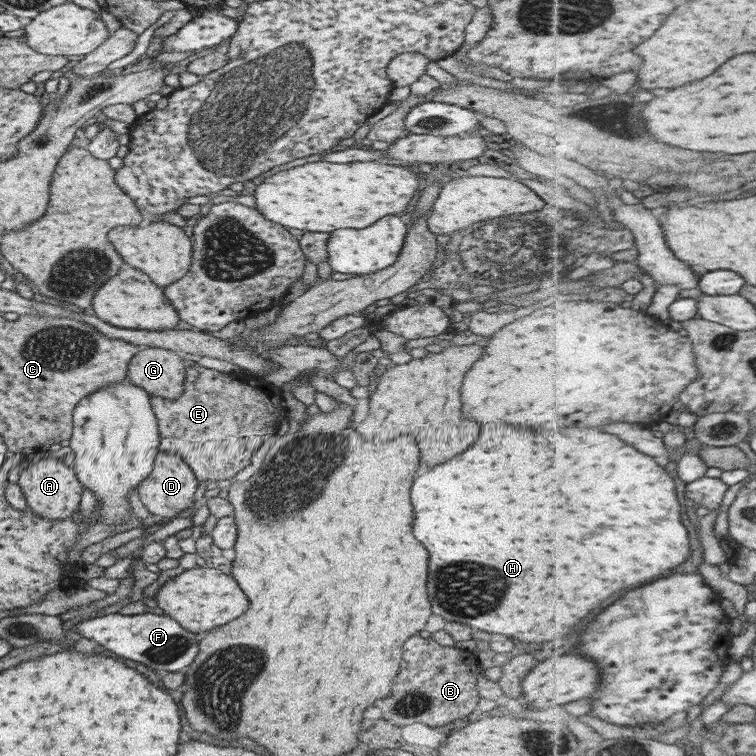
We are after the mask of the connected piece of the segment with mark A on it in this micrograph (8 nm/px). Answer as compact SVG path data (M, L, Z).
M41 455L34 456L26 468L19 471L16 484L31 512L45 518L45 521L63 521L79 506L82 485L75 478L74 472L59 460L45 460Z

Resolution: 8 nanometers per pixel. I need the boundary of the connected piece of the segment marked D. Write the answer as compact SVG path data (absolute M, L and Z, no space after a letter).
M158 451L153 456L153 468L147 474L147 478L137 486L137 493L143 506L155 518L173 518L191 506L198 480L178 455L171 452L163 454L163 452L165 451Z

